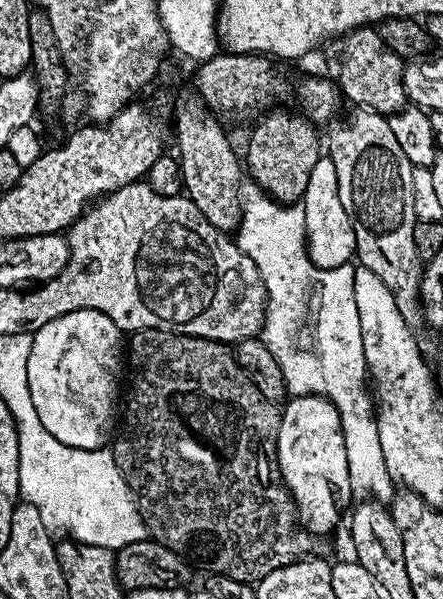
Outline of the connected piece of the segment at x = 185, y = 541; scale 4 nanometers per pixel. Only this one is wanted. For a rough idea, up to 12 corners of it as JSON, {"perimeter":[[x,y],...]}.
{"perimeter":[[129,337],[113,452],[150,540],[306,558],[280,406],[222,341]]}

